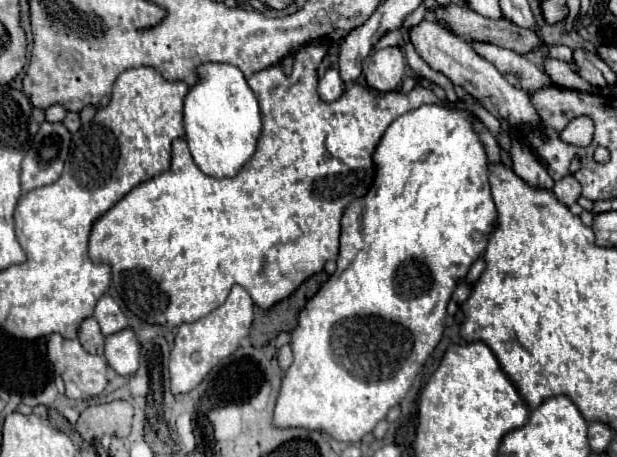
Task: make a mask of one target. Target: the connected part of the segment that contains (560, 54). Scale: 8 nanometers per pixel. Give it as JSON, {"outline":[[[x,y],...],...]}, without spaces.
{"outline":[[[548,46],[548,54],[550,58],[556,58],[556,60],[562,60],[566,62],[574,72],[578,72],[576,64],[574,64],[574,56],[572,56],[572,50],[566,48],[566,46]]]}

